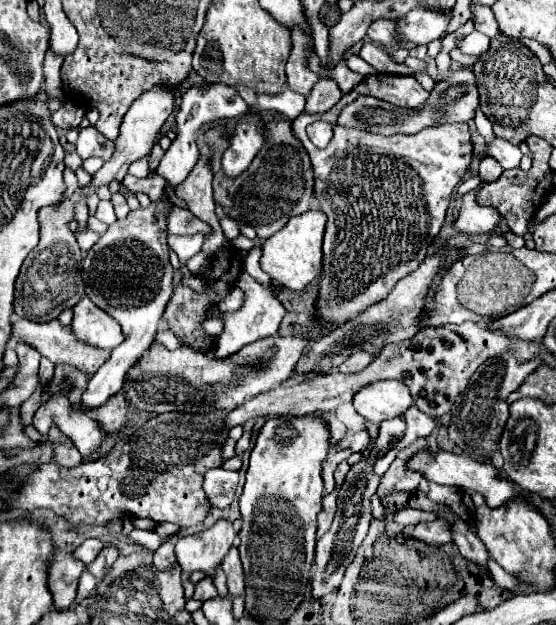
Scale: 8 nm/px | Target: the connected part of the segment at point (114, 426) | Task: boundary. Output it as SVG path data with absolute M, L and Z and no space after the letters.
M114 395L104 407L92 411L92 417L100 423L106 433L114 433L126 425L126 407L128 401L122 395Z

